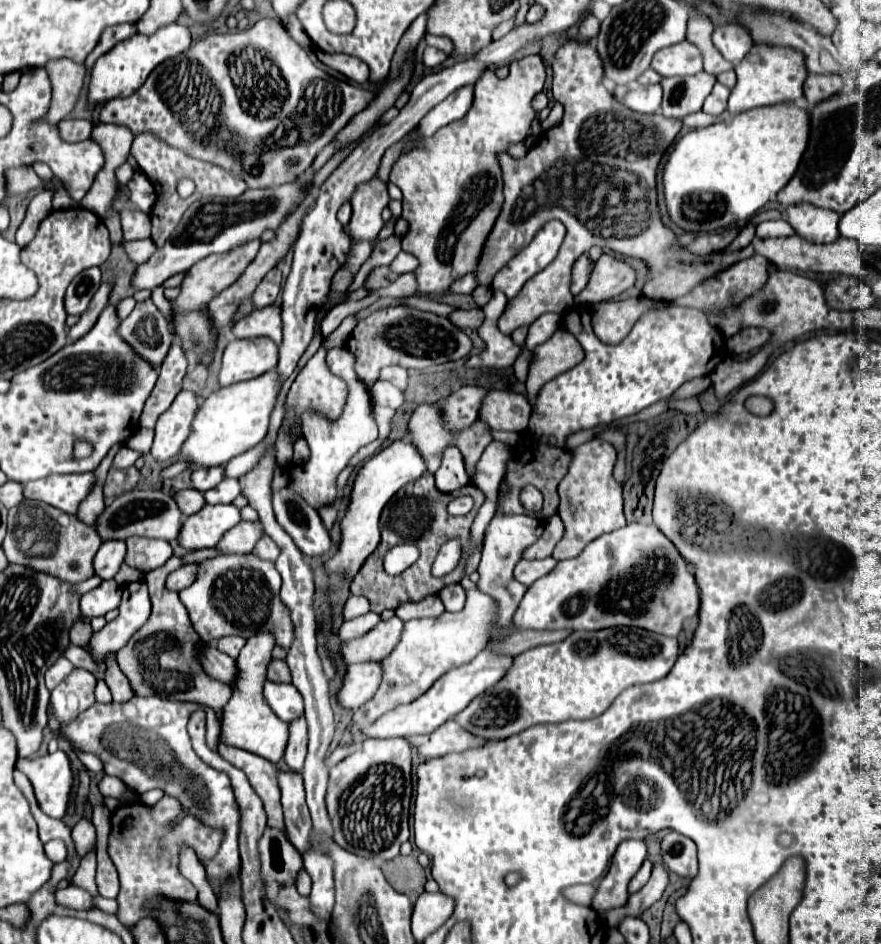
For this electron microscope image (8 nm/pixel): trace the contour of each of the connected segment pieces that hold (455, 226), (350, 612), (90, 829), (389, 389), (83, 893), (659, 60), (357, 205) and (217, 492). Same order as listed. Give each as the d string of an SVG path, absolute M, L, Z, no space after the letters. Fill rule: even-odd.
M524 56L514 60L510 64L510 74L504 80L496 78L492 70L482 74L474 86L474 104L468 114L426 140L426 146L418 148L418 152L414 150L398 158L392 166L390 182L396 184L404 194L402 216L410 222L410 232L402 238L402 250L414 254L420 262L420 266L414 270L420 294L444 294L456 278L462 278L478 268L478 256L482 256L486 236L490 234L490 228L494 228L494 220L498 218L504 204L504 180L498 156L508 152L510 144L524 142L530 134L532 120L536 118L532 98L534 94L542 92L544 78L546 70L540 56Z
M350 596L344 606L344 618L346 620L358 618L358 616L364 616L364 612L370 612L370 602L362 596Z
M82 818L82 820L76 824L76 828L72 830L72 838L76 840L78 856L84 856L88 850L92 850L96 844L96 830L95 827L92 826L92 822L86 820L86 818Z
M378 380L372 386L372 400L378 406L390 406L398 410L404 406L404 392L386 380Z
M70 884L64 890L58 890L56 892L56 902L72 906L72 908L82 908L82 910L94 908L92 894L88 890L84 890L84 888L80 888L80 886L74 886L74 884Z
M684 40L670 48L662 48L654 54L652 68L668 78L668 76L690 76L702 70L702 52L692 42Z
M372 178L370 182L362 184L350 204L352 204L352 218L348 224L348 232L354 242L372 242L384 226L382 210L388 206L390 196L386 192L386 184Z
M224 478L216 488L204 492L208 504L232 504L232 500L240 494L240 484L236 478Z

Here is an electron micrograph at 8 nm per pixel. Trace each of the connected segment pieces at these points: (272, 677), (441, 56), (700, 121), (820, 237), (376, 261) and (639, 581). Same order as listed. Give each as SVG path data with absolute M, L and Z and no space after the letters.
M272 660L268 666L268 680L270 682L280 682L280 684L290 684L292 676L290 676L290 668L286 664L286 660Z
M426 48L422 56L422 62L426 68L434 68L434 66L440 66L448 60L448 54L436 50L436 48Z
M696 112L696 114L686 116L686 118L682 120L682 126L694 130L694 128L700 128L700 126L708 126L708 124L712 124L714 120L716 120L716 118L708 116L708 114L704 114L704 112Z
M798 204L788 206L786 210L788 222L792 224L794 232L812 244L826 244L840 236L838 220L840 214L824 208L816 208L812 204Z
M396 235L379 242L373 249L371 256L361 266L353 283L347 292L351 293L363 286L368 274L378 266L389 265L401 251L401 239Z
M626 524L618 532L604 534L590 542L586 550L572 560L562 560L556 568L538 578L524 594L512 626L516 630L602 630L610 626L634 626L676 638L684 620L698 614L700 596L694 574L674 544L654 524Z

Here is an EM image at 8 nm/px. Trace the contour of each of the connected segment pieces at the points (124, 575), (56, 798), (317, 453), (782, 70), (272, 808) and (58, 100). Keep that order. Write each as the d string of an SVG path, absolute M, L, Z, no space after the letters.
M122 564L120 570L118 570L118 574L114 576L114 580L116 580L118 584L130 584L130 582L134 582L134 580L142 580L142 578L144 578L144 574L142 574L140 570L130 568L128 564Z
M58 750L36 760L18 758L16 768L32 782L40 808L52 818L64 818L74 784L68 756Z
M335 347L327 352L326 362L333 374L340 376L350 386L348 392L348 404L344 406L342 416L336 422L326 422L324 418L306 416L304 420L304 438L310 448L310 458L302 464L288 464L286 476L288 476L288 488L300 496L306 504L310 504L314 510L332 506L336 500L342 498L342 490L336 486L338 474L348 466L350 458L366 444L378 438L378 424L372 418L372 400L370 390L366 384L358 378L354 370L355 356L346 347Z
M752 46L752 50L744 56L742 64L736 68L736 86L728 98L728 112L740 114L760 106L776 106L784 102L794 102L802 98L802 84L808 76L804 58L800 52L792 48L770 48L770 46Z
M222 740L218 742L218 752L224 756L224 760L234 764L238 770L242 770L248 776L252 788L256 790L256 794L264 802L270 826L276 826L276 828L280 828L284 832L282 806L280 806L280 790L278 790L276 772L274 772L276 766L272 762L264 760L262 756L256 756L252 752L246 752L246 750L232 748L232 746L224 744Z
M60 58L60 60L50 60L46 64L46 70L52 82L52 106L46 114L46 120L60 122L70 116L80 98L86 78L86 66Z

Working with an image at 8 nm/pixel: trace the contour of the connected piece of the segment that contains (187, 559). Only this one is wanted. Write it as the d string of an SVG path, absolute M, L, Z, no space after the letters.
M208 548L208 549L201 549L190 551L184 556L182 556L182 560L184 564L191 564L191 563L200 563L206 559L210 559L220 555L221 552L215 548Z

